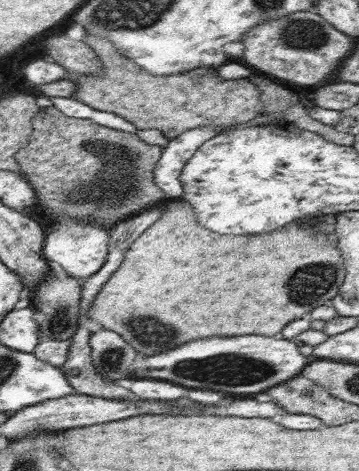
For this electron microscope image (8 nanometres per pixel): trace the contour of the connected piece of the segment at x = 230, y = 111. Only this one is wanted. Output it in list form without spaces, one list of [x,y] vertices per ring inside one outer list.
[[[86,36],[86,42],[96,48],[94,52],[101,59],[106,70],[96,76],[81,75],[80,73],[69,71],[66,78],[77,84],[73,97],[98,110],[109,113],[114,112],[114,114],[134,122],[139,130],[158,129],[164,132],[169,140],[172,140],[192,128],[230,126],[248,122],[248,120],[252,120],[252,118],[262,114],[263,104],[259,96],[259,90],[248,78],[224,80],[212,68],[198,68],[198,70],[194,68],[194,72],[182,72],[182,76],[158,76],[158,78],[152,78],[150,72],[140,70],[140,66],[134,66],[132,60],[122,56],[110,40],[104,40],[100,36]]]

